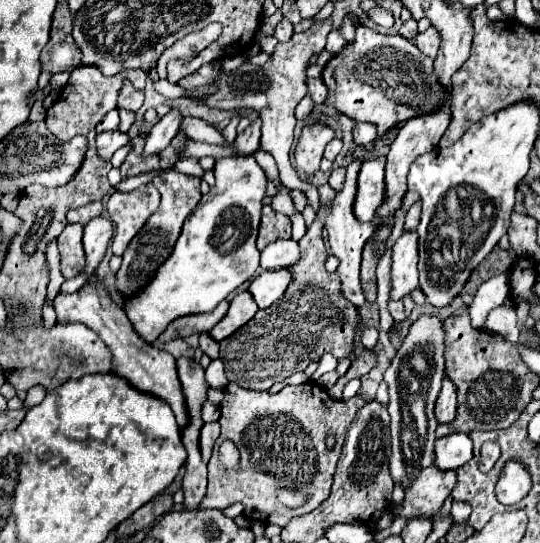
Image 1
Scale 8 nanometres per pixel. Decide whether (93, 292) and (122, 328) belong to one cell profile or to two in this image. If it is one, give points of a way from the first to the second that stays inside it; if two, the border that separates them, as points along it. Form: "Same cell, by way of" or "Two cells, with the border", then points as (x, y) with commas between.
Same cell, by way of (99, 311), (118, 329)

